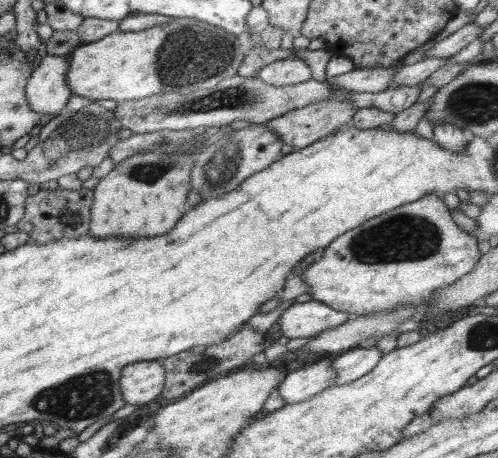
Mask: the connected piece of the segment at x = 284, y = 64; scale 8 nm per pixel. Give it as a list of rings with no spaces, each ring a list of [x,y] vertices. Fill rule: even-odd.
[[[298,57],[276,60],[263,66],[257,72],[257,77],[274,86],[300,84],[313,78],[310,67]]]

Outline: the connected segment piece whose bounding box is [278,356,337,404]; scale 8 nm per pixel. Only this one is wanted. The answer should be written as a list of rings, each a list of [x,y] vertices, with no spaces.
[[[325,356],[313,364],[287,373],[278,386],[280,396],[288,404],[308,401],[311,396],[334,385],[337,372],[332,366],[333,359]]]

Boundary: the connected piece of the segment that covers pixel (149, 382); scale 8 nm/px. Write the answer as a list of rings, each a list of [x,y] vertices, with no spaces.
[[[159,360],[126,365],[119,380],[125,404],[146,404],[165,388],[165,370]]]

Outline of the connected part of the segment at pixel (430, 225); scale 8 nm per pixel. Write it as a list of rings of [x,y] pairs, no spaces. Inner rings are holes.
[[[428,195],[345,232],[318,254],[302,278],[314,300],[334,311],[372,315],[424,305],[435,290],[470,274],[480,257],[474,238],[454,223],[443,199]]]

